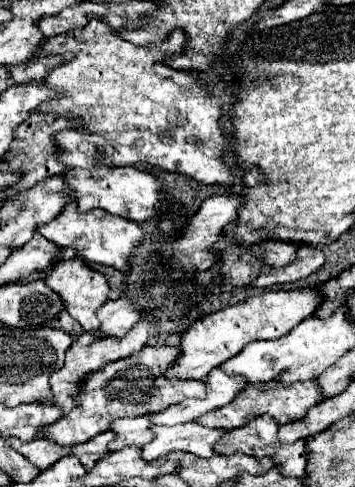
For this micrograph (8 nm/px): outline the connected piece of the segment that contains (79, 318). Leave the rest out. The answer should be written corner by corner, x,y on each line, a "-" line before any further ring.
80,258
60,260
58,264
52,266
50,274
46,276
46,284
48,284
50,288
56,288
56,292
66,300
66,310
68,310
68,314
70,314
76,322
80,322
80,326
82,326
86,332
94,334
94,332
100,330
100,320
98,320
96,312
98,312
98,308
100,308
102,304
106,304
108,294
110,294
110,286
108,286
106,278
104,278
100,272
90,270
90,268
84,264
84,260
80,260

